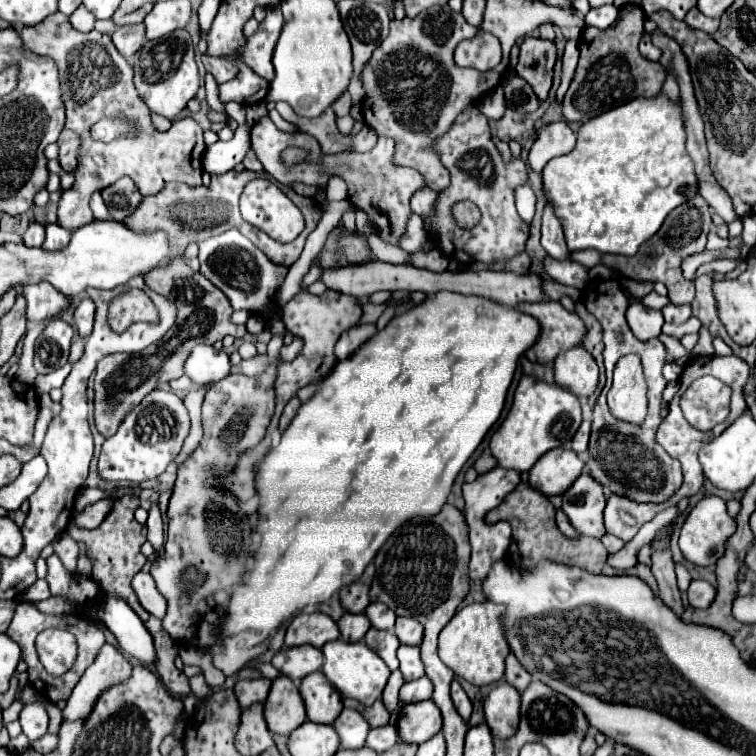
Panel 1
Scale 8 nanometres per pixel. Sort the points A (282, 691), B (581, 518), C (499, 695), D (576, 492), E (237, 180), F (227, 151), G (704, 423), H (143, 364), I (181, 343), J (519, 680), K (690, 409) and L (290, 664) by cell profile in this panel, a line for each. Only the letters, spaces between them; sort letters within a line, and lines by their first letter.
A
B D
C
E
F
G K
H I
J
L

